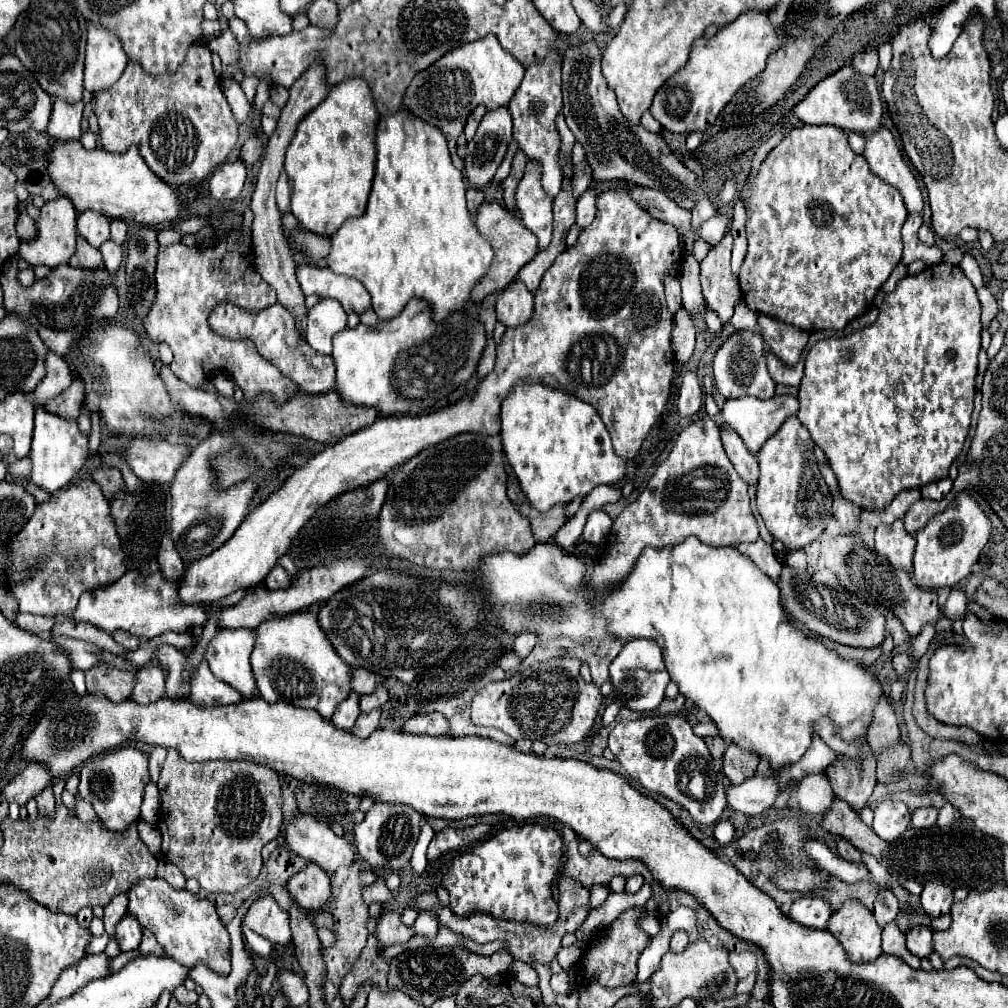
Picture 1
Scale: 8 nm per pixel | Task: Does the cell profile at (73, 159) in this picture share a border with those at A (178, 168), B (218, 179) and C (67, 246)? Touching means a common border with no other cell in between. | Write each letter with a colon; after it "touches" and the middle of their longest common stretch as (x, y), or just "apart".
A: touches (142, 159)
B: apart
C: touches (71, 200)

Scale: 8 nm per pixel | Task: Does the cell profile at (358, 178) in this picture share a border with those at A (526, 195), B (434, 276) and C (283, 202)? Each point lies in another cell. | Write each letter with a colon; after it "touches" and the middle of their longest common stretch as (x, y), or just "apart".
A: apart
B: touches (371, 183)
C: touches (289, 190)

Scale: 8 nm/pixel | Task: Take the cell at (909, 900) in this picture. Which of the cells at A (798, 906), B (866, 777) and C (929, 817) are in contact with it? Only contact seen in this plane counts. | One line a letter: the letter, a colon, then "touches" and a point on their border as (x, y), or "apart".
A: apart
B: apart
C: apart

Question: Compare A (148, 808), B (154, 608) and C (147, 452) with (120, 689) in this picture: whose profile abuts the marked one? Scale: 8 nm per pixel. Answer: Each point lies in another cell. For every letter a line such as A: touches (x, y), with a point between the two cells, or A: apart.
A: apart
B: apart
C: apart

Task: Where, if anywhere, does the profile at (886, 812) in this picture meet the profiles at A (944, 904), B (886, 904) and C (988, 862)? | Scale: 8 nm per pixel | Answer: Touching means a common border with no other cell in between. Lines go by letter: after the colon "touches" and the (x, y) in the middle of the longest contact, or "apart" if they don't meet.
A: apart
B: apart
C: touches (886, 839)

